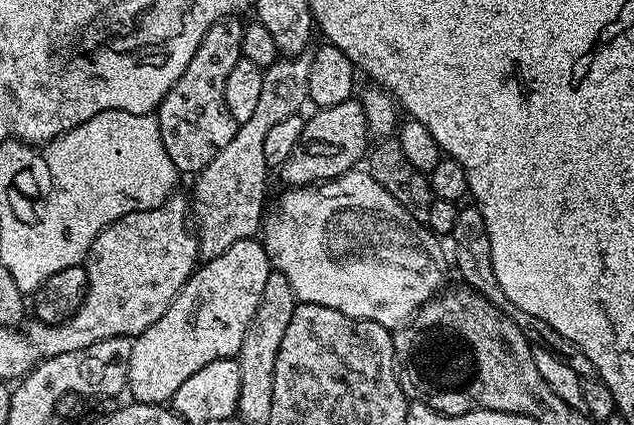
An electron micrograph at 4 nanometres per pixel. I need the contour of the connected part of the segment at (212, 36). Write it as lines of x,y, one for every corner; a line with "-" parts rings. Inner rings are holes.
224,19
207,30
201,39
193,59
189,59
189,67
185,67
185,75
173,83
169,95
160,103
157,110
161,143
165,143
165,151
169,159
173,159
173,167
180,174
191,173
197,175
209,163
213,163
213,155
221,151
233,140
236,123
233,115
229,115
229,107
225,107
225,79
229,79
233,67
237,67
239,58
243,55
243,27
244,22
239,19

